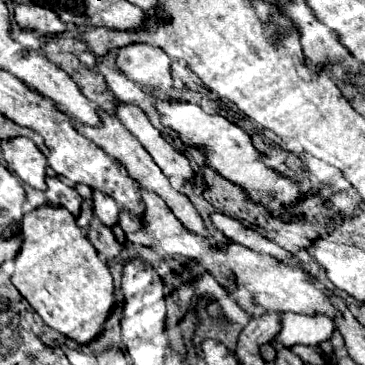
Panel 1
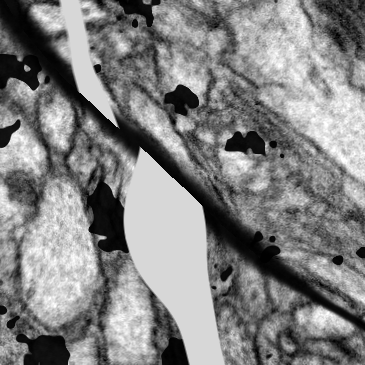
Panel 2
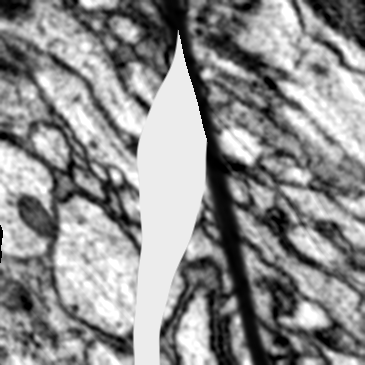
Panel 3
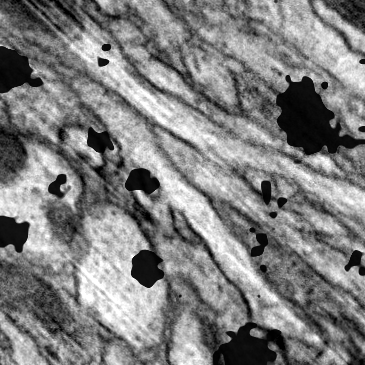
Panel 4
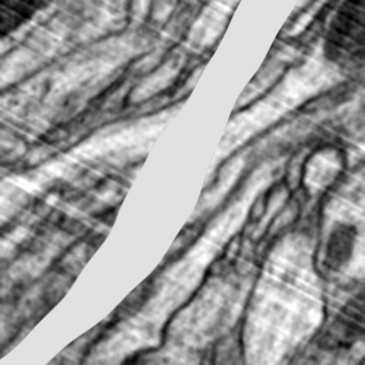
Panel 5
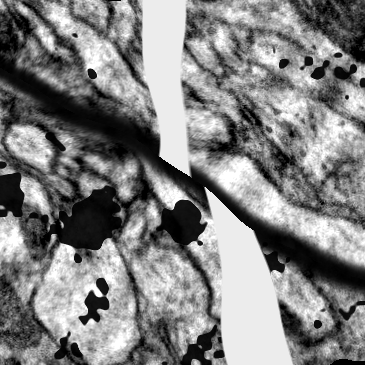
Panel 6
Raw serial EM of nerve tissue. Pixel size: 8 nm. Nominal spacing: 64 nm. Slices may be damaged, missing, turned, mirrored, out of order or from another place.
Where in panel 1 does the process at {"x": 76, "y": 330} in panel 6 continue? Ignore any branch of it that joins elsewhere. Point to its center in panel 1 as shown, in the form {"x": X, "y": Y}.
{"x": 59, "y": 273}

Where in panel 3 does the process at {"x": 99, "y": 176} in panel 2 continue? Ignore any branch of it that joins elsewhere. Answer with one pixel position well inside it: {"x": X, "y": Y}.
{"x": 115, "y": 206}

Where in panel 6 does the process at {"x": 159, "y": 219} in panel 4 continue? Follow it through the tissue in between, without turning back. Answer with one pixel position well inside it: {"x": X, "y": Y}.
{"x": 132, "y": 233}

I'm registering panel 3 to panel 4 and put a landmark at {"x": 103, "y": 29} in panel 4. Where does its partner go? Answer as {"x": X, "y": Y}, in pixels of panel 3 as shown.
{"x": 89, "y": 31}

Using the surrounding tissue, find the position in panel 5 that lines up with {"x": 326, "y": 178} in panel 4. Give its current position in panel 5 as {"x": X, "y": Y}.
{"x": 34, "y": 167}

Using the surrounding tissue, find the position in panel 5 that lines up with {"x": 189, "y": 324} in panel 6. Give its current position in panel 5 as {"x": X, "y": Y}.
{"x": 185, "y": 354}

